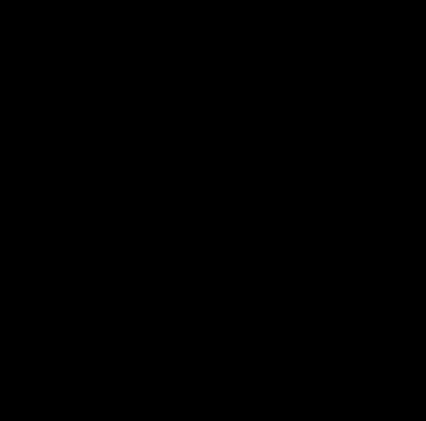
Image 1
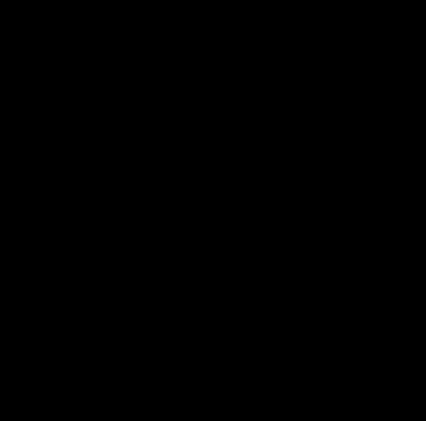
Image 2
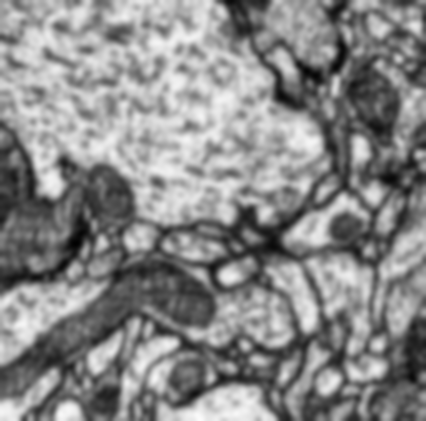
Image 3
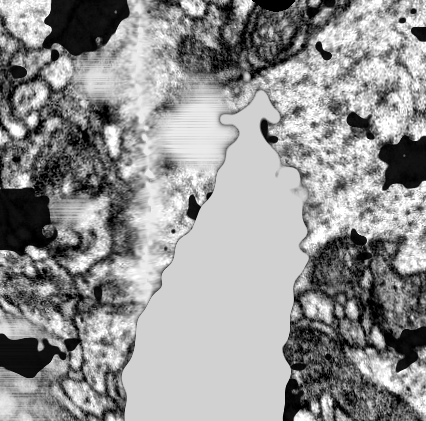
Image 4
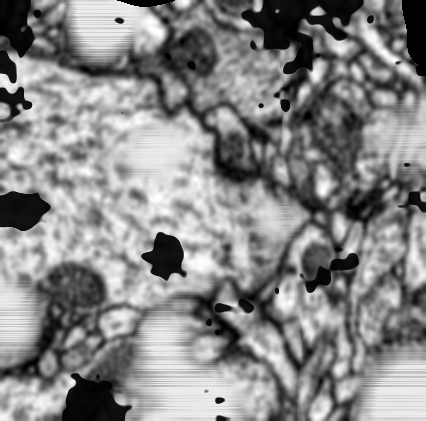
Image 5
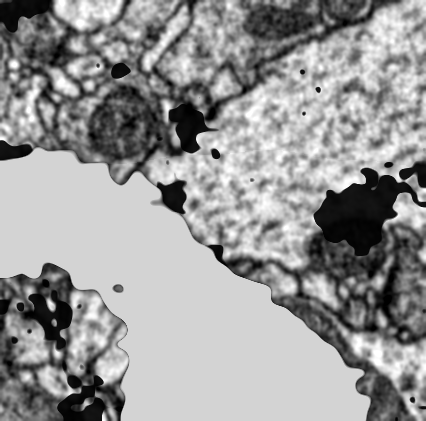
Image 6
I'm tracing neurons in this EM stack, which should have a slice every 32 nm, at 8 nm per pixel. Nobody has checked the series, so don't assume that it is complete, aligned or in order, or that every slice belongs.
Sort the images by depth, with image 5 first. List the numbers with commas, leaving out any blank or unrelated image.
5, 3, 4, 6

